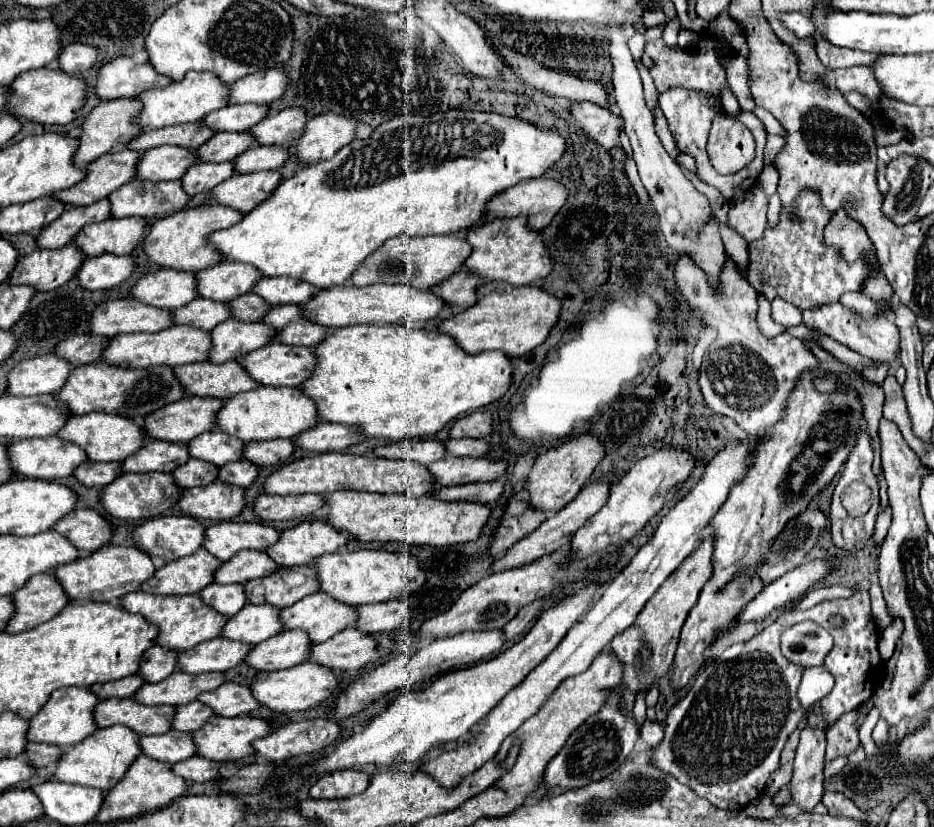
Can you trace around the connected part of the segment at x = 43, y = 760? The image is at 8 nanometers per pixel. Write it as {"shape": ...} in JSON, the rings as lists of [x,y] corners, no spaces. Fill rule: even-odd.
{"shape":[[[29,742],[25,746],[25,754],[27,754],[27,762],[33,768],[41,768],[41,766],[47,766],[51,762],[57,762],[57,758],[61,756],[61,748],[49,746],[49,744],[33,744],[33,742]]]}

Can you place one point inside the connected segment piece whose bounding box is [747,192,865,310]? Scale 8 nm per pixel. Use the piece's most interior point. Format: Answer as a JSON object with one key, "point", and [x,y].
{"point":[791,262]}

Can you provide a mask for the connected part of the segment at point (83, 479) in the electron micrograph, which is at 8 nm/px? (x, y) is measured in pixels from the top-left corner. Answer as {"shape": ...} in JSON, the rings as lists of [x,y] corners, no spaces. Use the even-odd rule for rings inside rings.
{"shape":[[[85,460],[85,462],[73,472],[73,476],[75,476],[77,482],[81,482],[83,486],[103,488],[105,484],[109,484],[111,480],[115,480],[115,478],[119,476],[119,462],[101,464],[101,462],[89,462],[89,460]]]}

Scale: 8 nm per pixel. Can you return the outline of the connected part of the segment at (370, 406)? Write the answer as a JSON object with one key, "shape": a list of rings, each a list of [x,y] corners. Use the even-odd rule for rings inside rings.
{"shape":[[[357,324],[331,330],[325,340],[313,348],[313,356],[313,374],[299,390],[315,402],[319,420],[353,426],[365,438],[385,438],[393,442],[435,434],[447,422],[499,400],[511,384],[513,372],[511,360],[503,352],[479,352],[469,356],[447,334],[395,324]]]}

